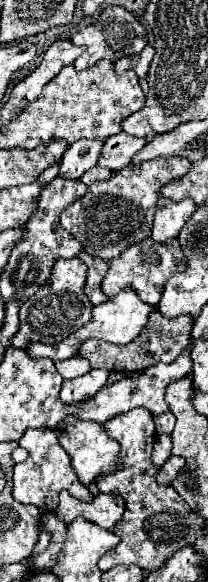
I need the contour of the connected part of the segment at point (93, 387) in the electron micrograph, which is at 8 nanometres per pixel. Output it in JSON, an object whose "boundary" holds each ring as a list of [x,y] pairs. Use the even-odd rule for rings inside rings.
{"boundary":[[[91,369],[89,373],[69,379],[61,387],[61,401],[63,403],[79,403],[91,395],[95,395],[109,379],[111,371],[107,369]]]}

